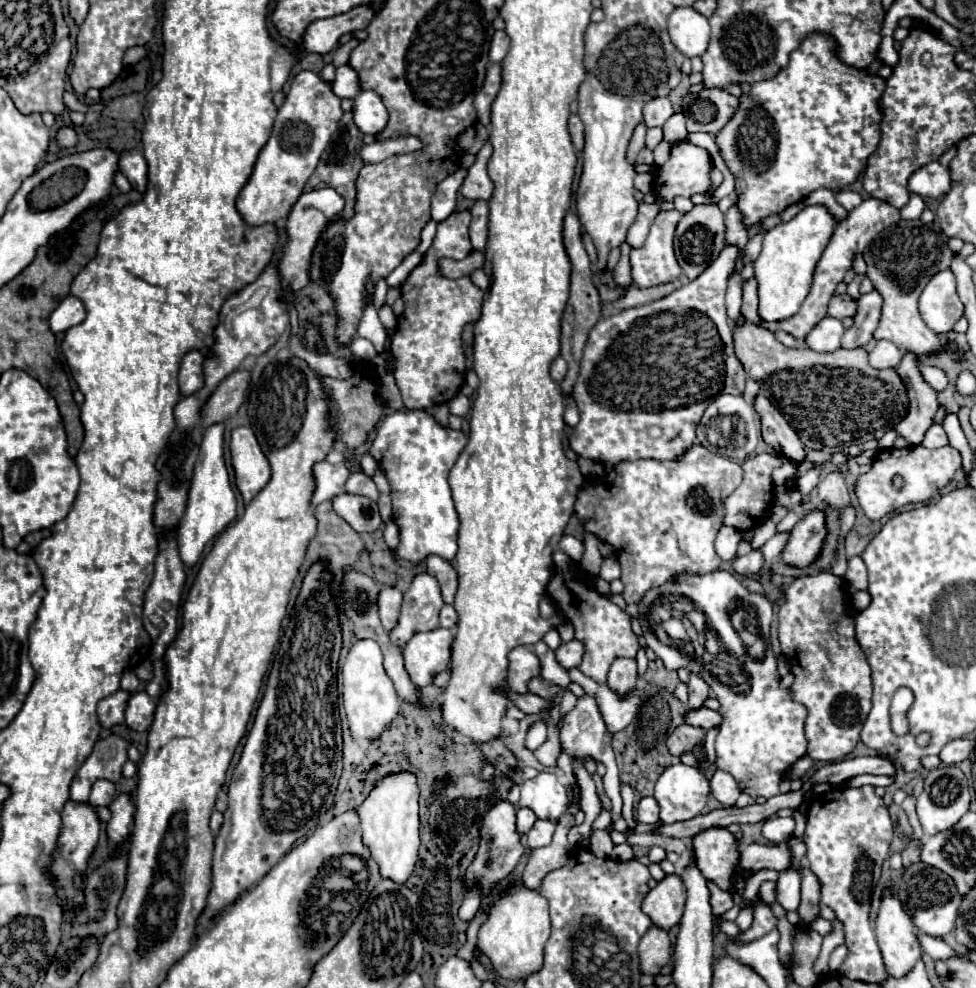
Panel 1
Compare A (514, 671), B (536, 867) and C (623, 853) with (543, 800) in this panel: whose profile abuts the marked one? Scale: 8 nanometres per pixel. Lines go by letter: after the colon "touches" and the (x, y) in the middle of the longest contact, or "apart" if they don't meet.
A: apart
B: touches (564, 812)
C: apart

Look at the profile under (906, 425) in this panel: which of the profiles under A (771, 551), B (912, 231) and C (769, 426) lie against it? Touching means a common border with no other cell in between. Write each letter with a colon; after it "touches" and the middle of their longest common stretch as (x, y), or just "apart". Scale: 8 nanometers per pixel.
A: apart
B: touches (913, 353)
C: apart

